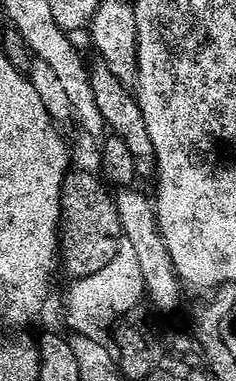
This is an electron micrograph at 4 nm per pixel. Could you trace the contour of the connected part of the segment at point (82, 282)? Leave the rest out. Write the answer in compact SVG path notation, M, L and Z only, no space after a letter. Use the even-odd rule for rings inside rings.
M125 238L119 239L117 243L115 254L100 270L71 283L70 294L66 298L66 320L79 336L91 337L94 331L101 330L104 324L102 319L112 320L132 307L138 299L143 299L142 275L136 262L135 251ZM76 312L84 312L87 315L84 318Z

